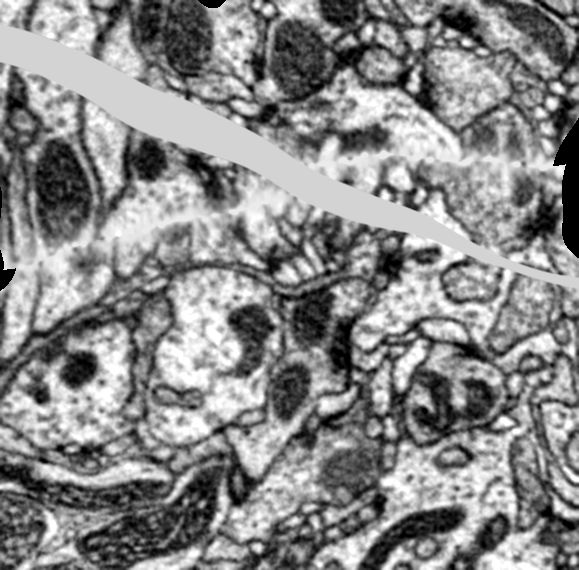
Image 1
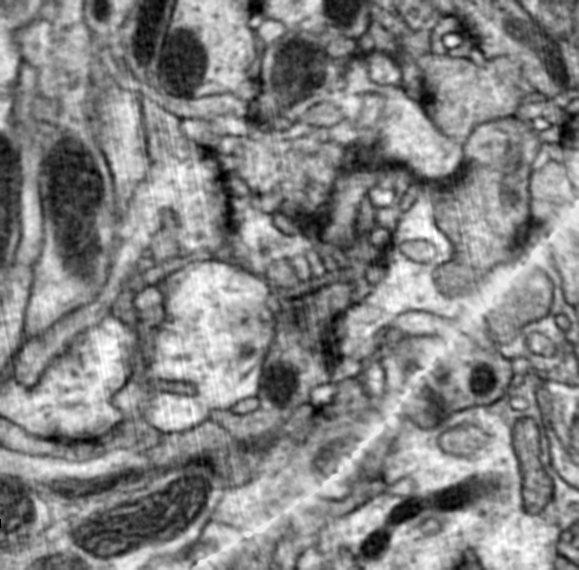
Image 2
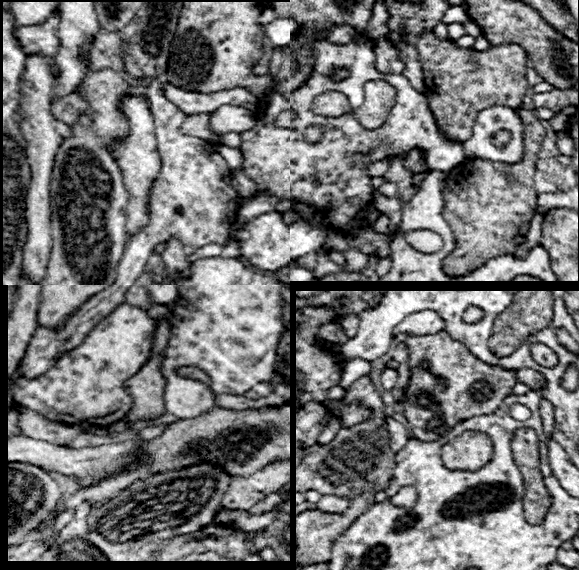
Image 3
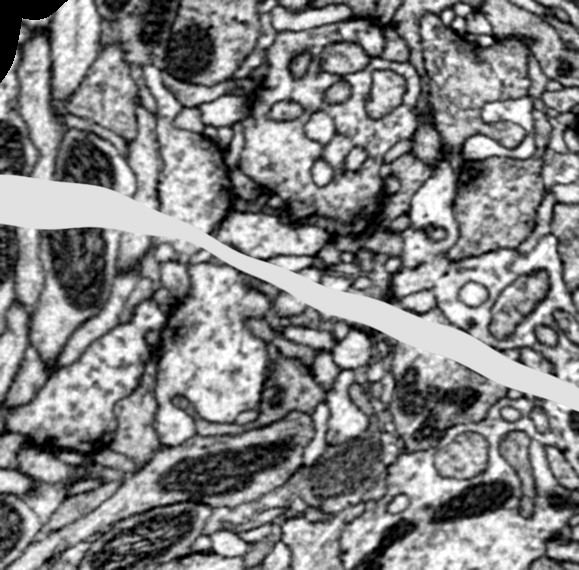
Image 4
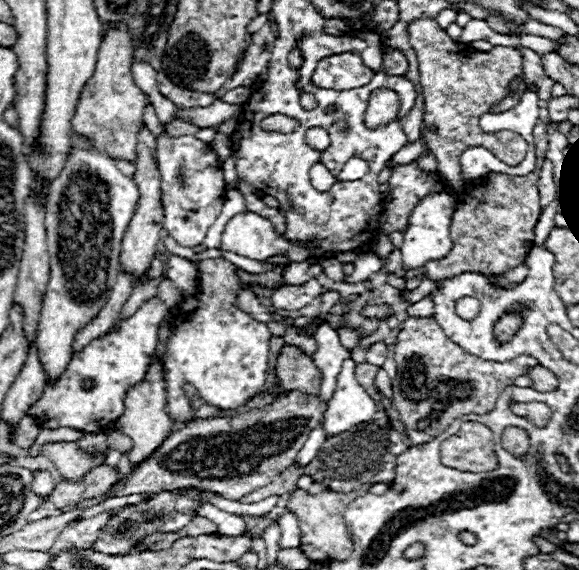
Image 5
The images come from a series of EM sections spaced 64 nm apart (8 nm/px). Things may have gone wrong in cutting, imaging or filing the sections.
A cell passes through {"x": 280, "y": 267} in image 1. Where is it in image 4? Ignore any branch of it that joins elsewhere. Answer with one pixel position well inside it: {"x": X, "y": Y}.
{"x": 288, "y": 303}

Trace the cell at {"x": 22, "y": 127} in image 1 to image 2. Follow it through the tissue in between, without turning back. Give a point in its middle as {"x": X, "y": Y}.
{"x": 46, "y": 111}

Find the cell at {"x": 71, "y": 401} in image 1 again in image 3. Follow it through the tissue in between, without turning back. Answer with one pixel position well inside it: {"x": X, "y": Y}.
{"x": 87, "y": 386}

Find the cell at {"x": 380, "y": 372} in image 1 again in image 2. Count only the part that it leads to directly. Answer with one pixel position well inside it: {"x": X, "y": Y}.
{"x": 376, "y": 376}

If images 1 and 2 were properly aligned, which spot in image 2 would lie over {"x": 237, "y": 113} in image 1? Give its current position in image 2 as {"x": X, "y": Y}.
{"x": 233, "y": 133}

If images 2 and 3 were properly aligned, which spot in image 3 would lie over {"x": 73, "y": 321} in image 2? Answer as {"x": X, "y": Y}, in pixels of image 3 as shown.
{"x": 87, "y": 307}

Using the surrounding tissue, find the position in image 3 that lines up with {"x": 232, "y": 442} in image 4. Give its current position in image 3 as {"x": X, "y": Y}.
{"x": 246, "y": 414}

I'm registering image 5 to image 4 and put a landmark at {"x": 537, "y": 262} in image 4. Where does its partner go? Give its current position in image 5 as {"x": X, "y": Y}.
{"x": 532, "y": 280}

